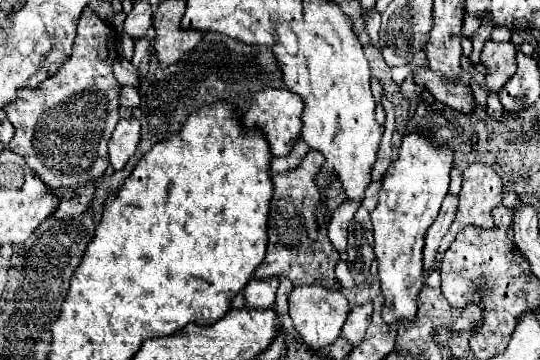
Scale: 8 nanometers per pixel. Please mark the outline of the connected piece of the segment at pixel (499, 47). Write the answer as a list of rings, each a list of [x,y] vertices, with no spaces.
[[[492,38],[484,42],[480,62],[486,66],[486,88],[488,92],[498,92],[506,80],[516,72],[516,46],[512,42],[494,42]]]

